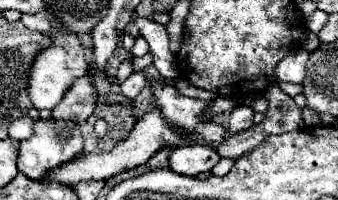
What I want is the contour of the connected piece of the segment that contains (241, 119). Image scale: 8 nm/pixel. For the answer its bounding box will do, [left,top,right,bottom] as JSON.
[228,106,254,134]

